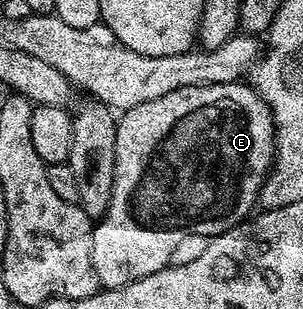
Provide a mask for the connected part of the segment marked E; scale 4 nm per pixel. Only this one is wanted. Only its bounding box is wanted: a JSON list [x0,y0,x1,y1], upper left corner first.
[93,81,275,290]

